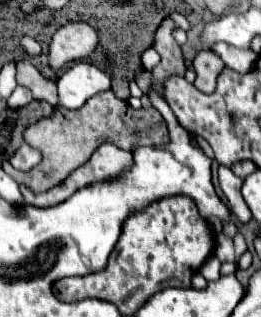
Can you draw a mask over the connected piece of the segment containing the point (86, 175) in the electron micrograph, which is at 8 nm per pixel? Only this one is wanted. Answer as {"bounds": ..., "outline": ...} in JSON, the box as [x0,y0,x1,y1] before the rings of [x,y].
{"bounds":[23,144,133,207],"outline":[[[101,144],[99,150],[95,150],[95,154],[89,158],[89,162],[75,170],[61,184],[43,193],[34,193],[23,188],[23,196],[29,206],[50,207],[64,202],[75,190],[87,188],[95,182],[109,182],[119,178],[131,166],[133,166],[131,152],[121,150],[113,144]]]}

